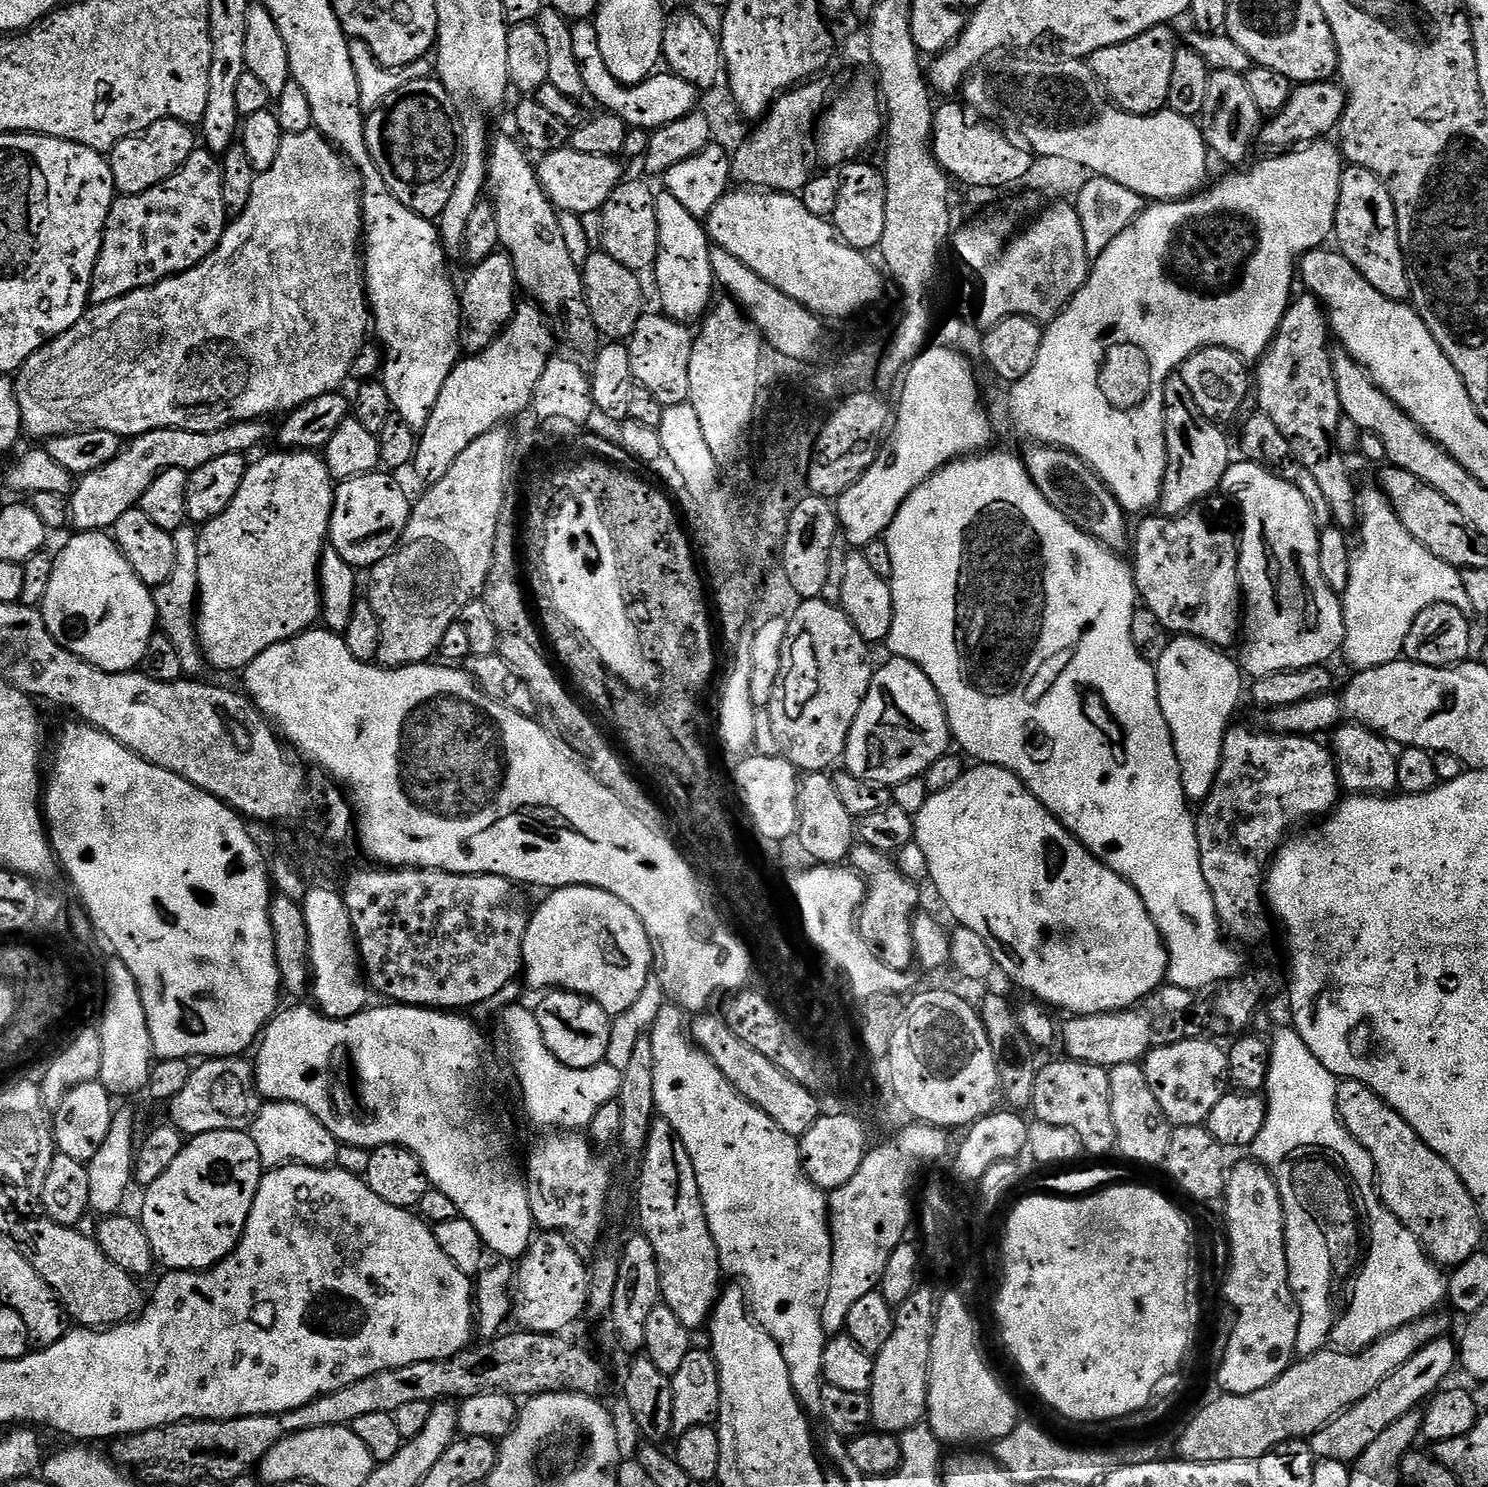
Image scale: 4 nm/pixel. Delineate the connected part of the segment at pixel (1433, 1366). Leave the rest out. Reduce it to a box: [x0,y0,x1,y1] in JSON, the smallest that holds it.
[1310,1338,1458,1462]

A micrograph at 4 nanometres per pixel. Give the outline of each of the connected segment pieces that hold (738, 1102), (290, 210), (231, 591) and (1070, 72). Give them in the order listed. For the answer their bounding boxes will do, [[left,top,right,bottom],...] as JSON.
[[648,1002,832,1414],[14,132,370,442],[196,450,334,672],[962,54,1210,202]]

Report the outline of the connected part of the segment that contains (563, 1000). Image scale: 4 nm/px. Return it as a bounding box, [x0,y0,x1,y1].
[534,990,613,1068]

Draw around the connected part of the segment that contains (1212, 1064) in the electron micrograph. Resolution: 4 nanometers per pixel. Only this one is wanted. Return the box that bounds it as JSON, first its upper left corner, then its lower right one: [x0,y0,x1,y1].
[1143,1039,1229,1127]

